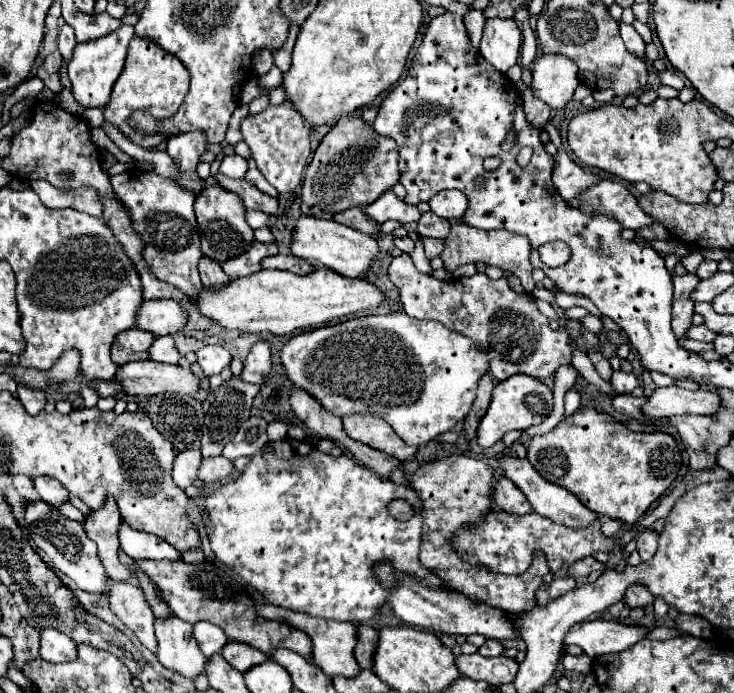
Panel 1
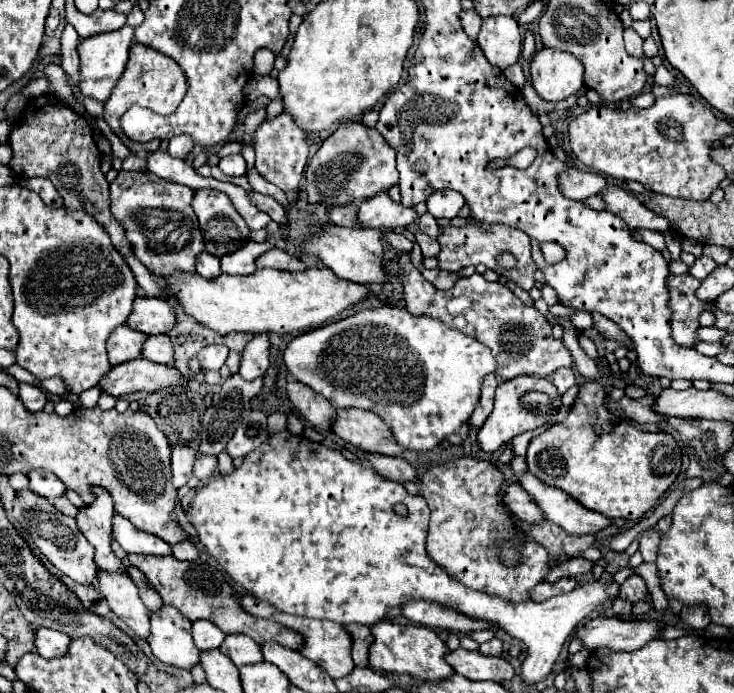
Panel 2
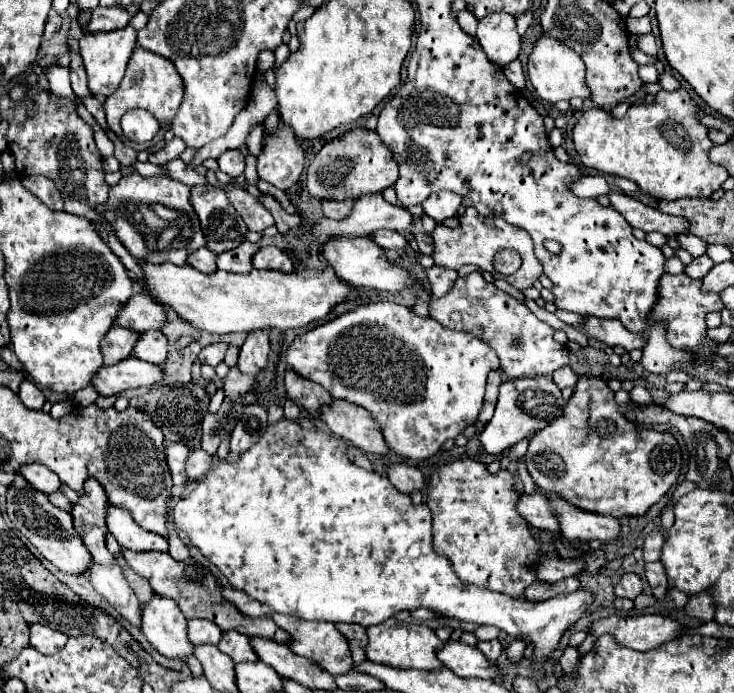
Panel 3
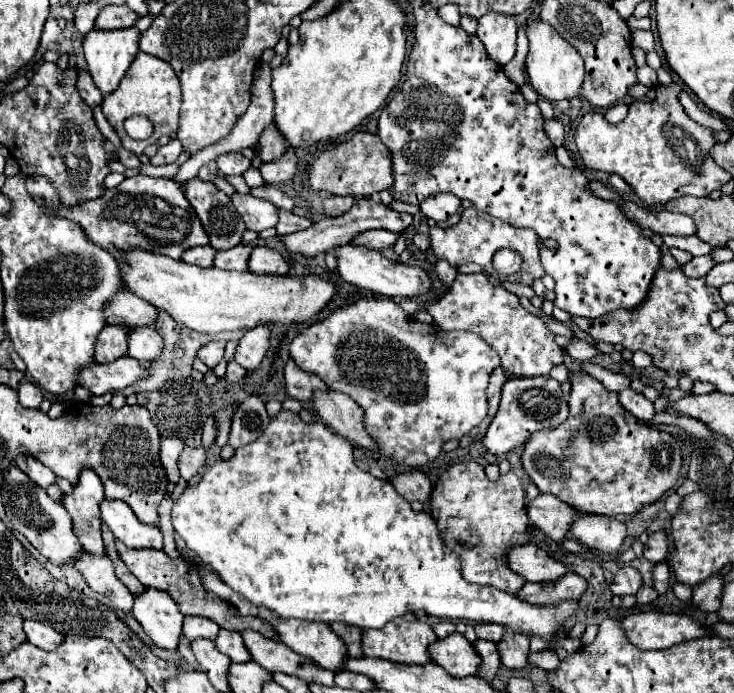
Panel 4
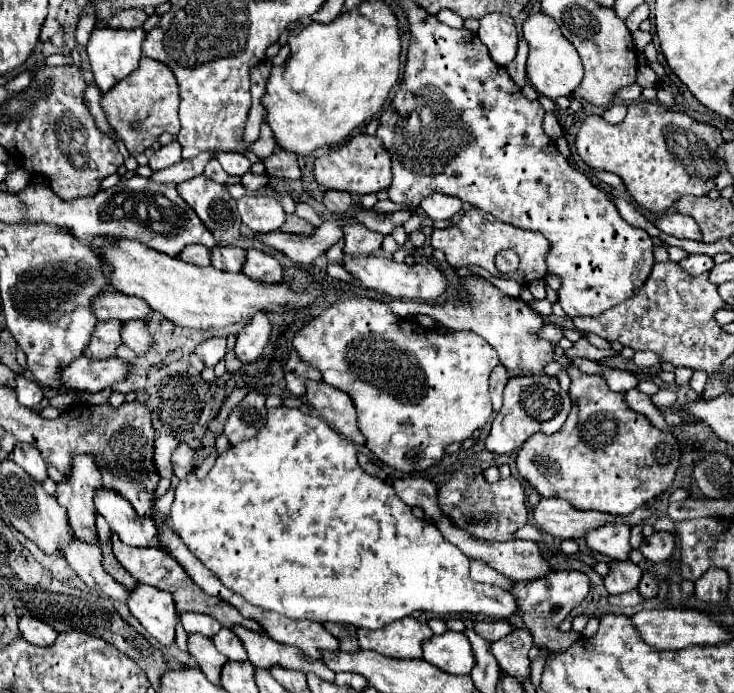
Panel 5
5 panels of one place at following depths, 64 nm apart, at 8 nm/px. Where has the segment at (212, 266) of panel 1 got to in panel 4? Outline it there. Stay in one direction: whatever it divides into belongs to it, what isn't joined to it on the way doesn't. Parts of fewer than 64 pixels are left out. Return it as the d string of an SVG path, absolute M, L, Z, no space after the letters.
M198 246L198 248L190 248L182 254L182 260L194 266L202 266L202 268L212 268L214 266L214 254L216 250L212 246Z

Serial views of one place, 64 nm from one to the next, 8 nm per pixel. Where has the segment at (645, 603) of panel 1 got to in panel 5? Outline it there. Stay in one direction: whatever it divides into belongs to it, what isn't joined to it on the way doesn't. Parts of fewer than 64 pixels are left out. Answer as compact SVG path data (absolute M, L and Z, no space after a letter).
M626 560L610 566L610 574L604 578L604 586L610 594L624 594L636 590L640 578L642 578L642 570Z

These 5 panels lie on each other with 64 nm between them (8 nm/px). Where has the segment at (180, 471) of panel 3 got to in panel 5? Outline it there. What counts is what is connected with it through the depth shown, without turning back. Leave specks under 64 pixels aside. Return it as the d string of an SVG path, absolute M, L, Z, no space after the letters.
M156 436L154 444L154 462L162 478L172 478L172 452L180 442L174 436Z

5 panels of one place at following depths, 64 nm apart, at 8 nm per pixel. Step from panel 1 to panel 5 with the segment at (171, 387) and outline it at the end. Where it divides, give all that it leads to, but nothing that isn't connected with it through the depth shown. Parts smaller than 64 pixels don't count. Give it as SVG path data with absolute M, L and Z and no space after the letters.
M82 356L74 360L68 368L64 368L62 380L70 390L94 394L126 380L128 374L130 374L128 362L122 358L92 360L88 356Z

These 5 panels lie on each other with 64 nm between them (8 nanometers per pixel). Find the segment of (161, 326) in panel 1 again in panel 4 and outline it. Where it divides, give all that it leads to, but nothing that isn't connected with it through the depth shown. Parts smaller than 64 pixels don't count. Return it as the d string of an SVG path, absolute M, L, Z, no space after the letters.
M120 292L106 304L108 324L118 324L126 328L140 328L142 324L154 326L158 320L158 310L132 292Z

